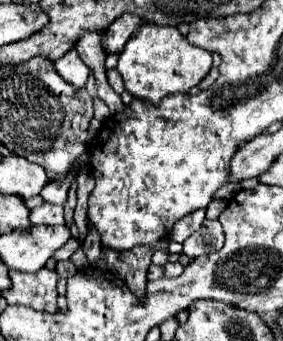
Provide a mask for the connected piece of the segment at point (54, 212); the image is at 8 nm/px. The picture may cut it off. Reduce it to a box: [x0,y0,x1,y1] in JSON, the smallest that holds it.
[29,204,65,226]

